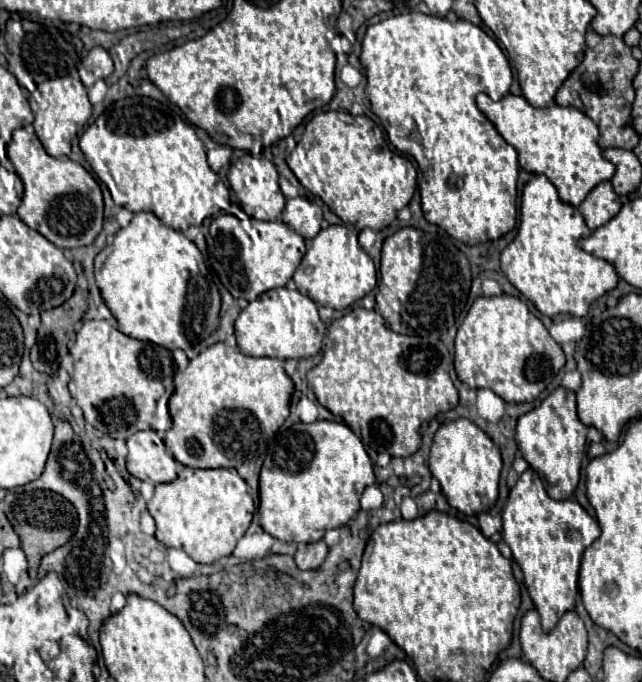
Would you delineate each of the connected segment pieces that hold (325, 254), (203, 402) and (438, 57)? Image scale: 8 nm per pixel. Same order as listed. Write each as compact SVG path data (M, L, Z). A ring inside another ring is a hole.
M329 225L313 239L293 275L293 281L297 283L297 289L315 303L333 309L347 309L375 289L377 271L371 257L357 245L357 237L345 225Z
M215 343L188 360L182 349L172 352L176 371L175 390L169 399L169 413L173 427L165 433L163 441L167 451L181 463L193 469L215 469L215 467L241 467L243 463L255 461L265 453L267 441L277 433L283 421L289 417L289 399L295 387L283 369L283 361L271 357L247 357L237 347Z
M405 13L369 25L359 59L367 71L365 93L371 97L371 109L381 119L391 145L411 155L421 169L419 193L425 219L465 245L497 241L516 227L517 151L475 105L477 93L487 93L493 101L509 93L513 73L501 47L469 21L451 23L423 13Z

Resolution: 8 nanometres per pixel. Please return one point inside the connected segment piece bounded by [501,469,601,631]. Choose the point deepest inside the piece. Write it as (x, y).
(547, 538)

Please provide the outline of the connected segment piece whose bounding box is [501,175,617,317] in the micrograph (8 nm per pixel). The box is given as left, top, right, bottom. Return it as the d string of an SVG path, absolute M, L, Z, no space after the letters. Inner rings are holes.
M535 175L523 189L521 223L513 243L501 253L501 269L521 295L525 295L543 315L567 313L583 317L591 303L615 289L617 273L613 265L577 247L581 237L591 235L577 207L559 199L557 189L545 175Z

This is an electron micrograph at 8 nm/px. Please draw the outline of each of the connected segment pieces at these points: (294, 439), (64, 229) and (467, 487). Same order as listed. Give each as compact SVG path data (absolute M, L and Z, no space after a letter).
M315 421L311 425L295 423L275 435L273 445L261 467L259 481L259 523L279 541L285 543L313 543L319 541L327 529L347 525L359 511L359 497L367 485L373 485L373 463L361 439L337 421Z
M31 125L13 131L13 139L7 145L7 157L25 185L25 195L17 209L21 221L61 249L91 245L103 225L103 197L91 173L71 159L47 155Z
M457 419L439 427L433 439L429 469L441 485L447 503L459 513L471 517L489 511L497 501L497 485L501 473L499 447L469 419Z

